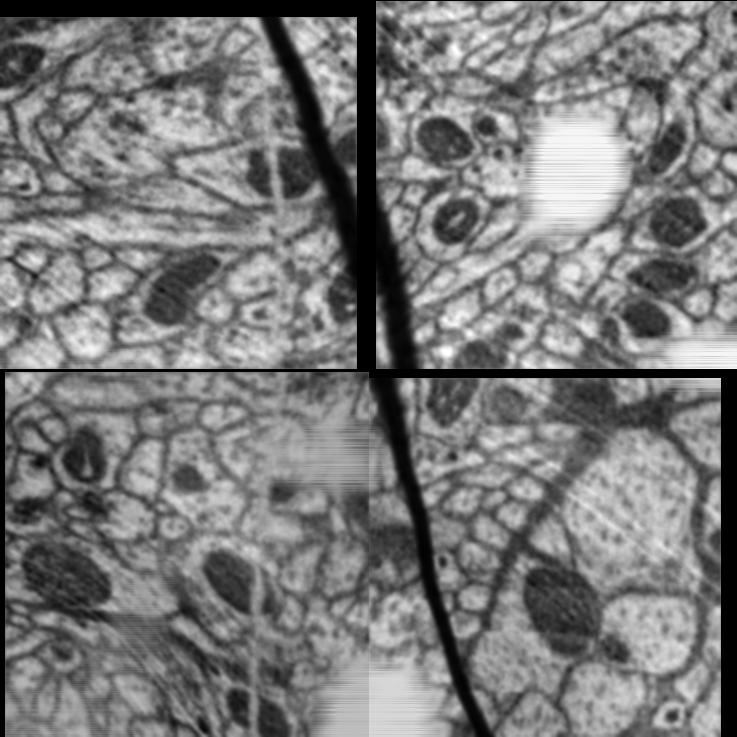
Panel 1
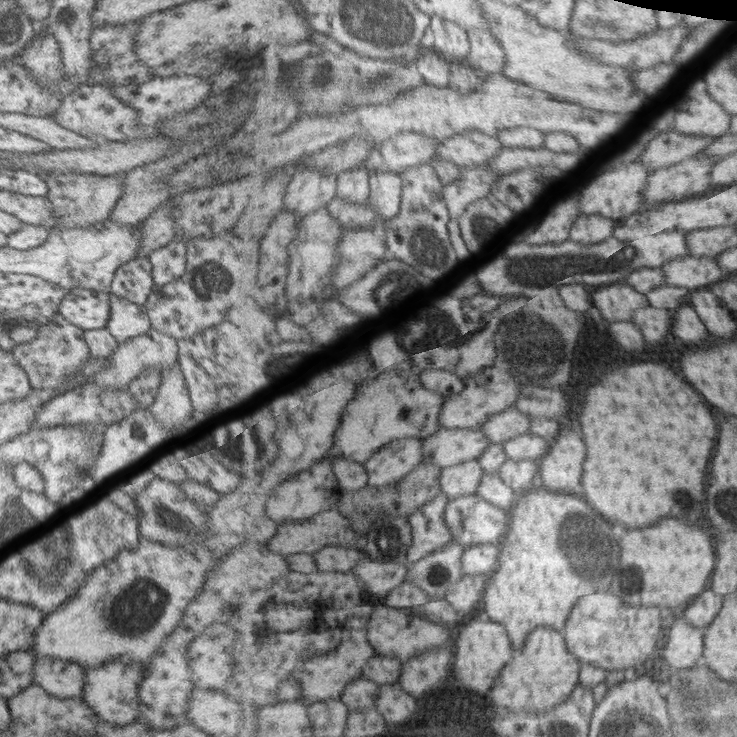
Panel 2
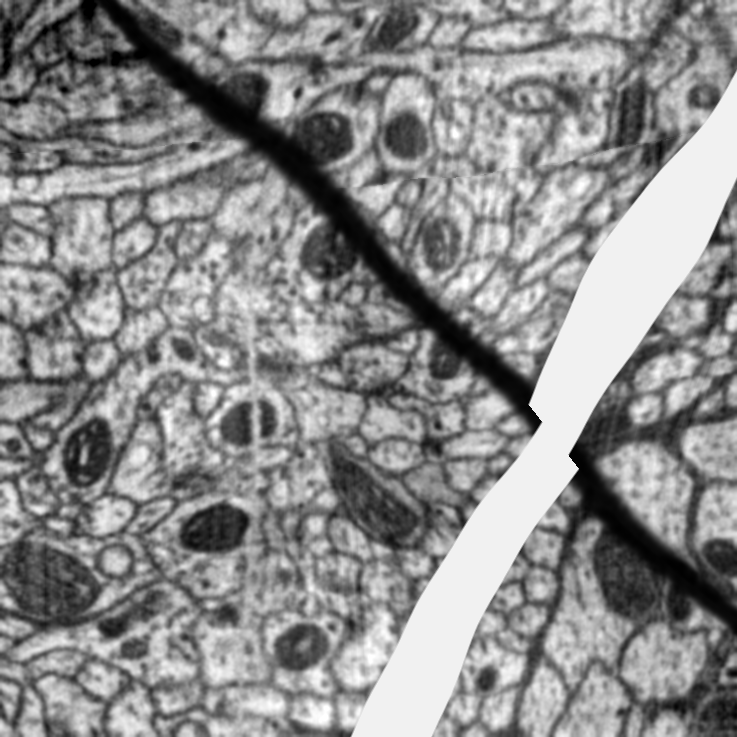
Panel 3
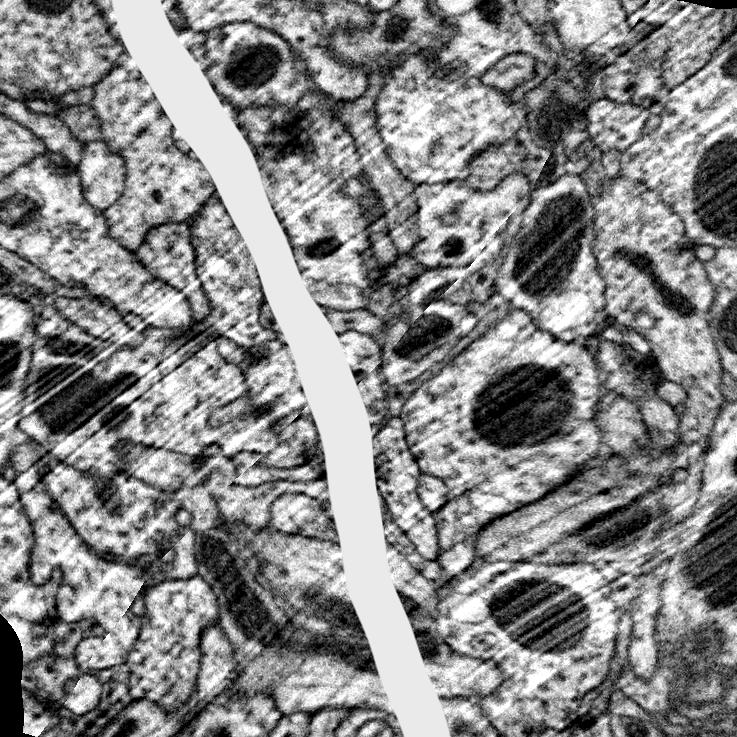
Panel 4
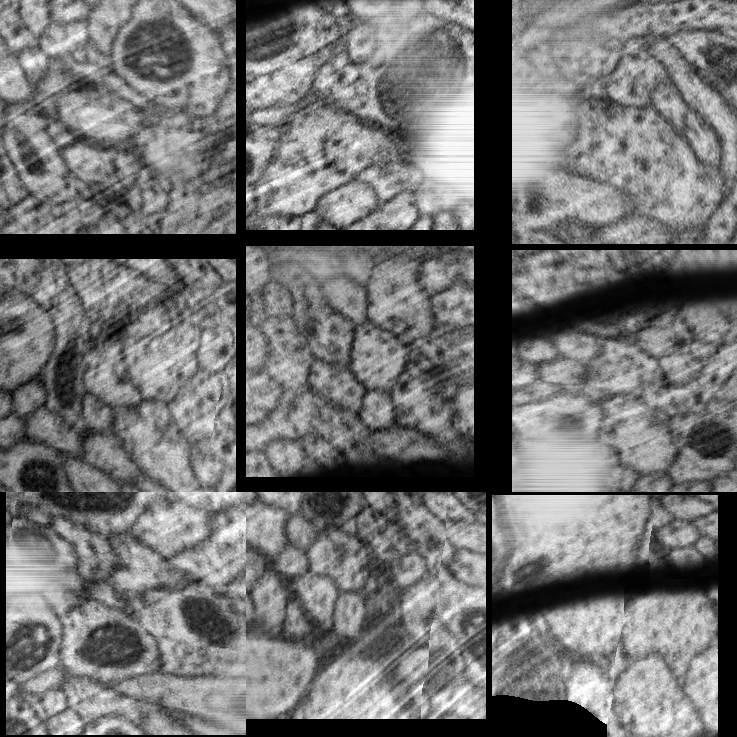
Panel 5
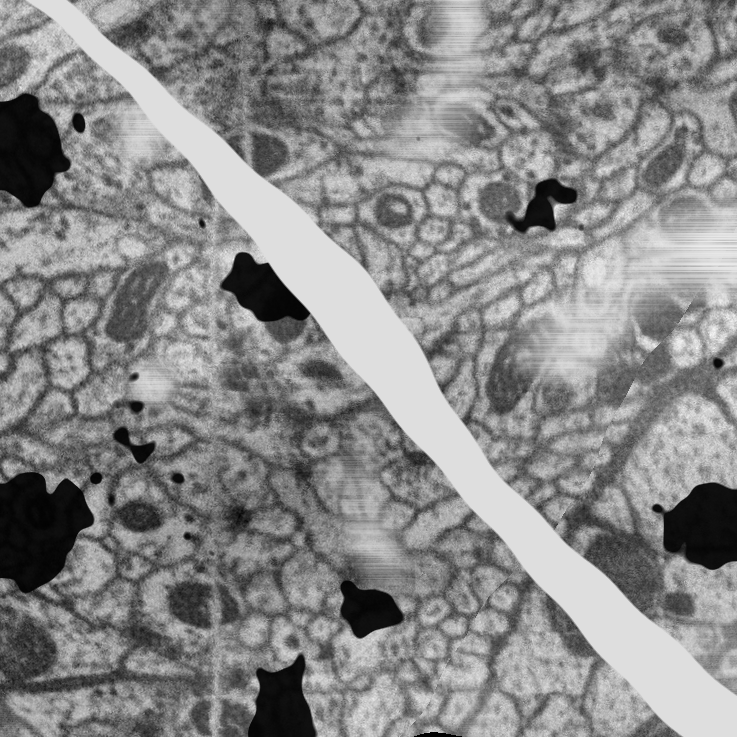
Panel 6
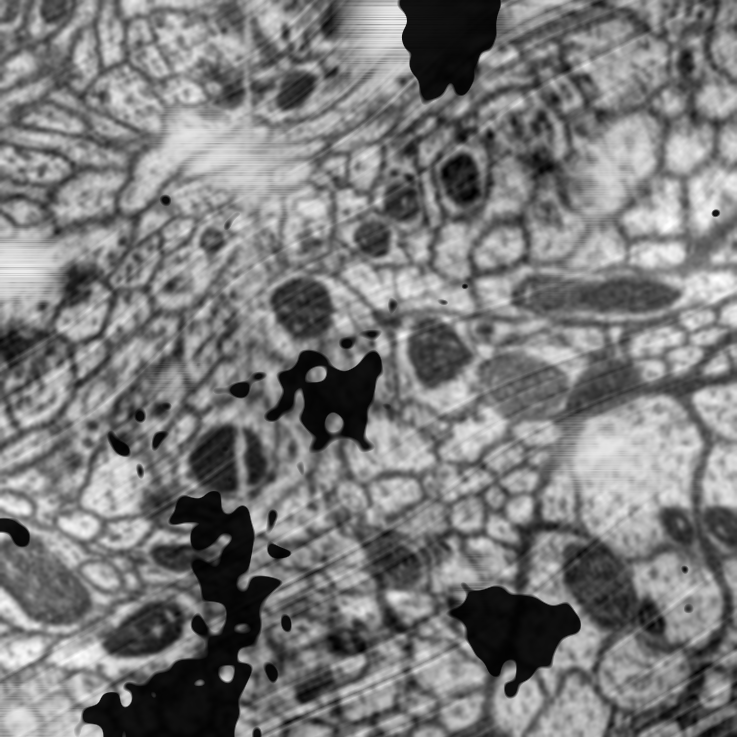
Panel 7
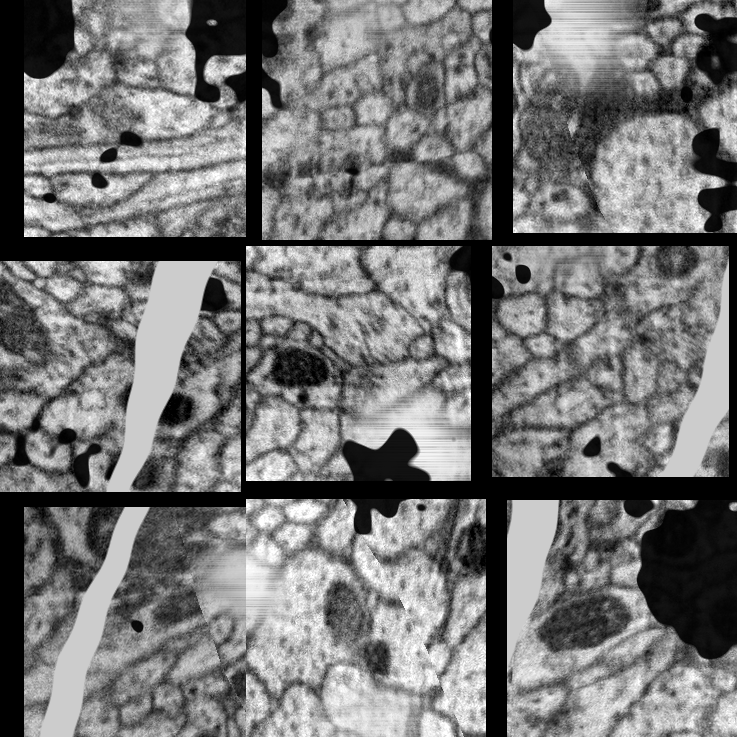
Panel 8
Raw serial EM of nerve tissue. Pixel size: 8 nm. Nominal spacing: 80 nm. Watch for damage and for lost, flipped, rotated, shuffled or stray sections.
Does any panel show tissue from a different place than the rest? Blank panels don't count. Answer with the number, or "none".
4

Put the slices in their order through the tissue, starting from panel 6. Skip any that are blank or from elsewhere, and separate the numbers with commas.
6, 1, 5, 3, 7, 2, 8

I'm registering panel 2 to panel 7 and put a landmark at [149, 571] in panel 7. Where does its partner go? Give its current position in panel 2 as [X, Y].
[150, 534]

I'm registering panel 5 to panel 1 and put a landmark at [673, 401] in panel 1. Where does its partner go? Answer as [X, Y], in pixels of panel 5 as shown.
[306, 638]

